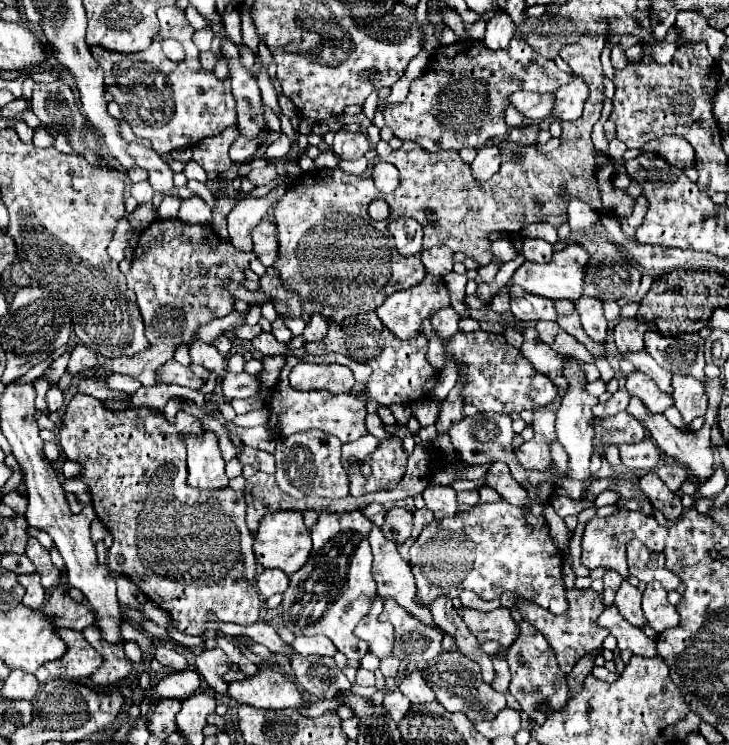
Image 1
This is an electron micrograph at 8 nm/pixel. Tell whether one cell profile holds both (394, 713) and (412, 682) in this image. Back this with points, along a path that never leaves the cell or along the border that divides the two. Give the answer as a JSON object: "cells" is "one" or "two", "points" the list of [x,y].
{"cells":"two","points":[[398,688],[411,701],[414,708]]}

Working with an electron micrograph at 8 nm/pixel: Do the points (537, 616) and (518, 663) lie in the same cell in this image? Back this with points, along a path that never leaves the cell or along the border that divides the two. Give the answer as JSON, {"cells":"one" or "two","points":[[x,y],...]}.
{"cells":"two","points":[[533,627],[536,627],[547,638],[549,645],[551,645],[555,652],[559,669],[566,674]]}

